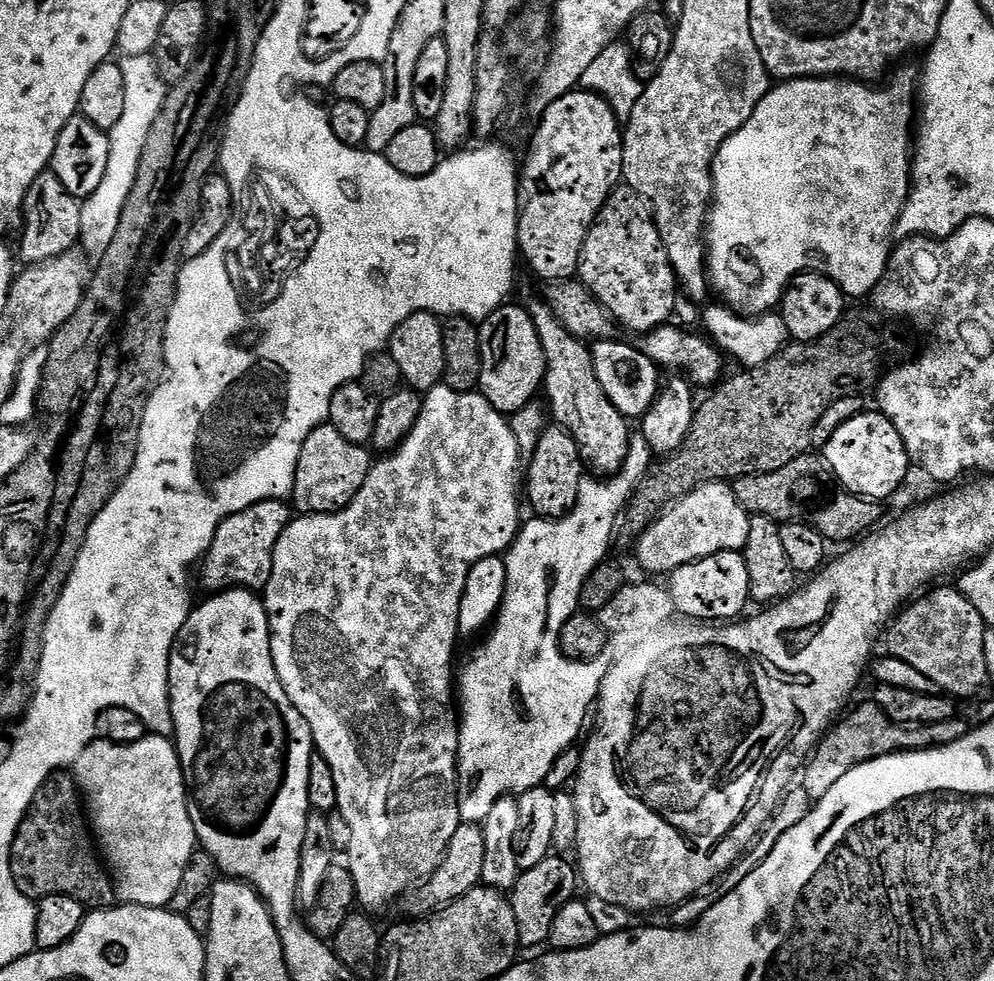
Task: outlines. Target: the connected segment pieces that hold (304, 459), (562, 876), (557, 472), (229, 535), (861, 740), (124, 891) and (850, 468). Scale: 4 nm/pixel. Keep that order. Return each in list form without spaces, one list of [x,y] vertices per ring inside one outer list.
[[[319,424],[308,435],[306,442],[302,442],[290,497],[291,507],[306,516],[341,512],[350,506],[358,490],[362,490],[362,482],[366,482],[373,463],[373,453],[365,445],[346,442],[332,424]]]
[[[549,854],[538,866],[520,872],[516,885],[510,889],[510,899],[514,910],[514,922],[518,924],[518,938],[521,949],[536,948],[548,944],[550,926],[554,924],[554,914],[562,910],[577,895],[578,872],[571,859],[560,854]]]
[[[562,426],[545,427],[544,432],[536,442],[536,449],[532,451],[526,464],[526,504],[533,508],[537,517],[546,520],[558,520],[566,515],[576,505],[578,486],[585,475],[586,465],[580,459],[580,448],[577,447],[572,436]]]
[[[263,500],[254,506],[250,506],[246,510],[242,510],[238,514],[234,514],[230,518],[226,518],[218,526],[218,530],[212,539],[212,545],[208,547],[208,552],[205,554],[203,560],[198,565],[198,576],[200,572],[200,584],[204,588],[209,588],[209,593],[215,594],[217,592],[226,592],[229,588],[247,588],[249,590],[263,590],[270,582],[270,570],[272,569],[272,555],[274,554],[274,546],[278,542],[278,538],[282,534],[282,530],[286,530],[286,526],[294,519],[294,512],[291,507],[283,500]]]
[[[871,702],[858,705],[842,720],[833,723],[824,733],[802,769],[802,787],[814,802],[830,794],[830,790],[834,790],[834,782],[840,781],[845,774],[850,774],[854,766],[888,756],[891,752],[919,752],[921,748],[941,748],[950,742],[958,742],[958,738],[962,738],[970,730],[970,724],[963,718],[937,724],[899,724],[886,718],[879,706]]]
[[[151,734],[129,744],[93,739],[75,762],[74,779],[95,847],[116,885],[117,901],[143,908],[171,905],[186,862],[198,850],[175,743]]]
[[[876,410],[861,411],[860,415],[838,426],[830,442],[822,446],[822,459],[832,471],[835,483],[844,491],[877,502],[894,495],[910,469],[908,451],[898,430]]]

